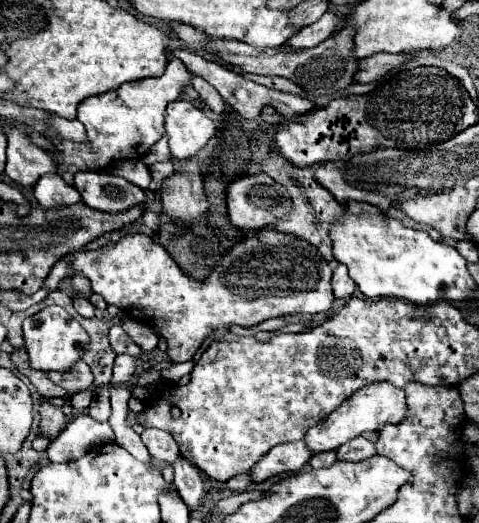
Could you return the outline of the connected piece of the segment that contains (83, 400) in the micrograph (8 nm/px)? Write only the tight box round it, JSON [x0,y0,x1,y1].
[69,389,93,411]

